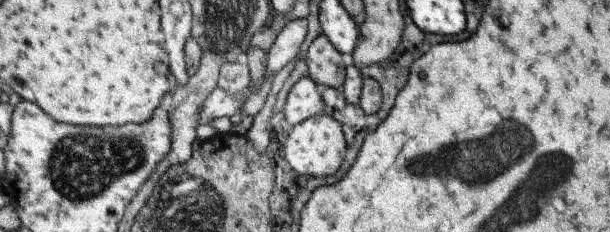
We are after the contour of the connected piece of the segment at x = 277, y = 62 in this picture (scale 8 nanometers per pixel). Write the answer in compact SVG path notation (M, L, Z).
M306 17L294 18L286 23L267 50L266 74L264 74L263 80L269 74L275 76L283 66L286 66L296 57L306 34L308 34L308 19Z

